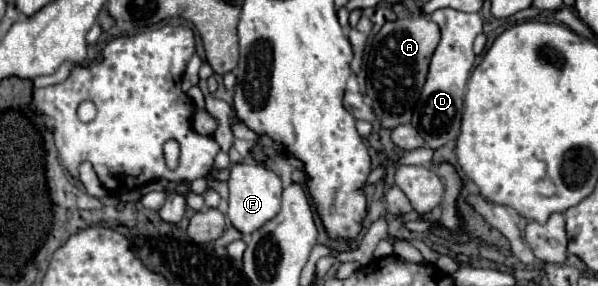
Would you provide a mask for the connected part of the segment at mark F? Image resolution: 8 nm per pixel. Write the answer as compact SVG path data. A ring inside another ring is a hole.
M237 163L231 167L231 177L229 177L229 211L227 217L231 225L241 231L243 235L249 235L257 231L257 227L263 227L277 211L281 209L281 179L273 171L267 171L259 165L253 163Z

